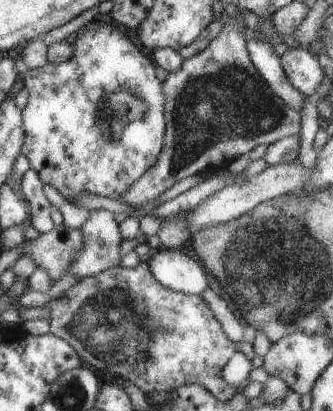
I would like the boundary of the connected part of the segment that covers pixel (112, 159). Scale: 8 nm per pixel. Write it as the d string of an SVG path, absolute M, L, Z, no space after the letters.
M97 18L85 25L85 28L77 31L77 37L73 42L73 55L67 61L53 65L47 62L39 69L28 69L24 72L24 87L29 93L29 101L23 109L23 127L25 131L25 141L22 145L22 153L27 157L30 167L39 174L39 179L43 185L51 185L69 201L74 203L79 197L101 195L109 199L119 199L141 175L152 166L161 153L163 138L166 130L165 121L165 93L163 93L163 83L155 75L155 66L127 36L124 28L116 25L108 18Z

